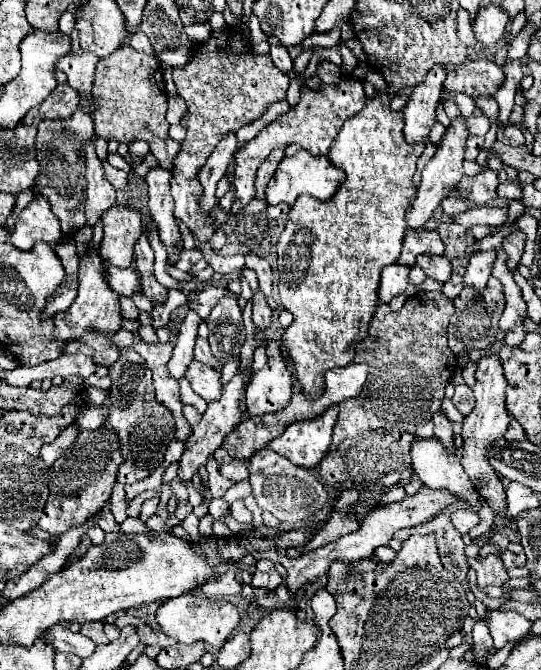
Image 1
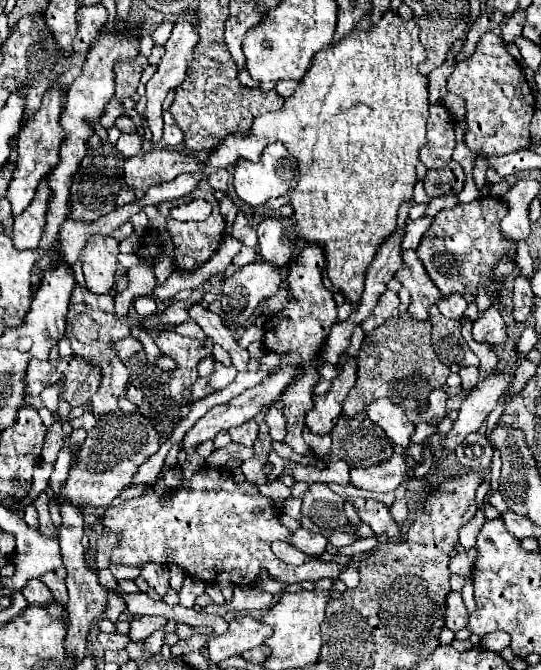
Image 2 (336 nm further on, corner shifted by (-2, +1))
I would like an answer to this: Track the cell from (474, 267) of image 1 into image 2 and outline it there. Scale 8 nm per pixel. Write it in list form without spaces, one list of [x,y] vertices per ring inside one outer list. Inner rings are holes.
[[[489,306],[485,312],[479,312],[473,322],[473,338],[479,342],[489,342],[491,346],[499,346],[505,342],[505,322],[495,306]]]

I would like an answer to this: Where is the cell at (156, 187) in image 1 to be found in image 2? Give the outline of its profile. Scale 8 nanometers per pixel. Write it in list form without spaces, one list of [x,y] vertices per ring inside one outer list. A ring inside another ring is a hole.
[[[195,10],[189,12],[185,18],[177,20],[175,26],[173,26],[173,32],[165,44],[165,56],[161,58],[159,62],[159,70],[151,76],[151,80],[147,82],[147,92],[145,92],[145,98],[147,98],[147,106],[145,106],[145,118],[147,118],[147,124],[149,124],[149,130],[151,130],[151,142],[157,144],[161,142],[161,132],[163,132],[163,118],[161,118],[161,106],[163,106],[163,100],[167,96],[167,92],[171,88],[177,88],[179,84],[183,84],[185,76],[187,76],[187,68],[191,64],[191,56],[193,56],[193,46],[197,44],[197,32],[195,32],[195,26],[193,26],[193,20],[195,20]]]

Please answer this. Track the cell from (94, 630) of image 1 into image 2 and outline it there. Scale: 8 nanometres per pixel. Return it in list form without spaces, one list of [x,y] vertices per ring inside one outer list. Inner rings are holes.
[[[99,632],[97,634],[97,640],[99,644],[105,648],[105,650],[123,650],[125,644],[129,642],[129,636],[127,634],[107,634],[107,632]]]

